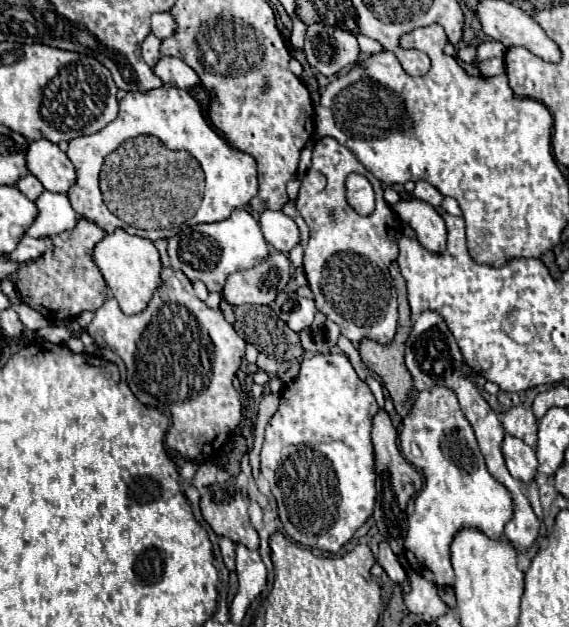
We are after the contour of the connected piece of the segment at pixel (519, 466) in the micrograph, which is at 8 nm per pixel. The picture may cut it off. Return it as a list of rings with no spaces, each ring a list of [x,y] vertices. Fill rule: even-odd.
[[[507,435],[503,441],[503,455],[507,461],[507,469],[515,479],[519,479],[523,483],[531,483],[535,479],[539,463],[537,463],[533,447],[525,445],[517,437]]]

